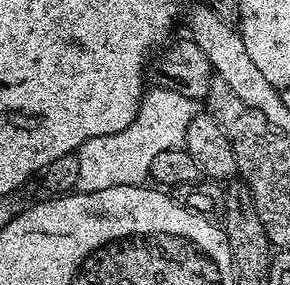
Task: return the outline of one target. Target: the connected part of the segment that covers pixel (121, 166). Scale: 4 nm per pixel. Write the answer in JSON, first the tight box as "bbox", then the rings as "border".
{"bbox":[75,87,199,192],"border":[[[160,87],[146,88],[135,119],[115,135],[87,139],[75,154],[79,163],[76,192],[107,191],[107,187],[145,185],[150,180],[149,168],[159,151],[184,146],[187,126],[199,111],[198,102],[177,91]]]}

